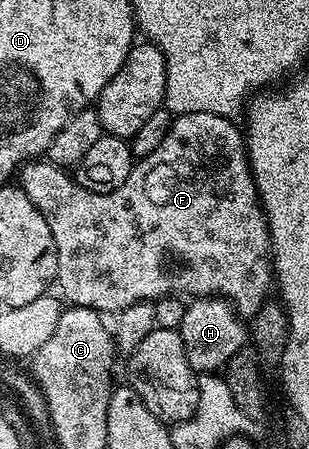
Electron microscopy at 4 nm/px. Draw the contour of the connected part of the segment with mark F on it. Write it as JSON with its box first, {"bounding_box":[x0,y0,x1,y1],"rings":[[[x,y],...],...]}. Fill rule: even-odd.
{"bounding_box":[17,112,273,320],"rings":[[[189,112],[176,114],[171,119],[169,132],[165,132],[165,140],[149,152],[149,156],[138,159],[129,172],[129,180],[121,184],[108,194],[89,192],[89,188],[81,188],[74,177],[64,167],[54,166],[46,160],[32,160],[19,167],[17,171],[17,184],[33,200],[37,212],[45,216],[45,224],[49,224],[49,232],[53,232],[53,240],[57,244],[57,268],[59,276],[57,286],[63,289],[62,297],[70,305],[84,306],[90,310],[100,312],[118,312],[124,310],[129,304],[137,304],[148,300],[158,300],[172,296],[194,296],[195,298],[210,298],[218,296],[226,298],[235,307],[236,314],[244,320],[250,320],[268,301],[273,290],[273,267],[271,265],[271,233],[267,227],[267,216],[263,213],[263,206],[259,202],[259,193],[251,175],[251,165],[247,162],[247,143],[242,129],[235,127],[236,123],[225,116],[217,116],[213,112]]]}

